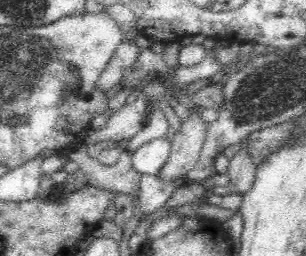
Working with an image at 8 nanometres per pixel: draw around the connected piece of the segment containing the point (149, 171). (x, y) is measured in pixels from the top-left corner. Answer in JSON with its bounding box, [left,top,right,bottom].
[129,135,171,176]

